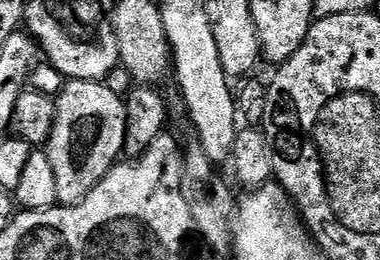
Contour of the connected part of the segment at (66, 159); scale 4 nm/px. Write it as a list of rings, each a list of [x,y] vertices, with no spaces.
[[[100,79],[95,81],[69,80],[67,82],[69,85],[66,86],[60,94],[55,94],[54,97],[56,114],[54,115],[54,127],[52,128],[52,134],[50,135],[50,139],[46,146],[46,152],[50,159],[50,167],[54,167],[54,180],[58,182],[58,202],[61,205],[77,205],[86,195],[90,195],[90,191],[94,191],[94,187],[112,170],[113,165],[121,160],[122,154],[125,152],[124,139],[126,131],[128,130],[128,107],[125,98],[123,96],[119,97],[119,95],[116,94],[119,92],[117,92],[111,84],[105,83],[105,85],[103,85],[102,81],[103,80]]]

